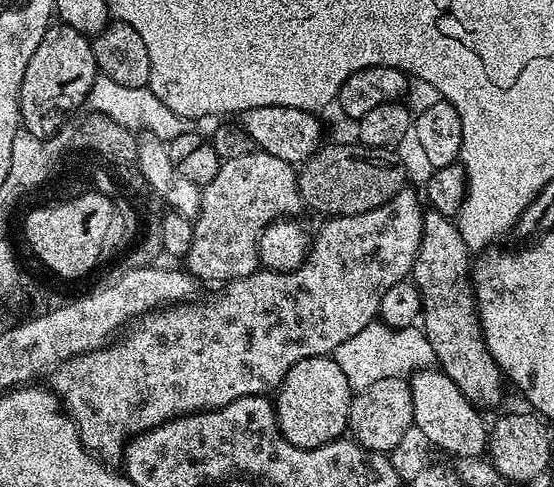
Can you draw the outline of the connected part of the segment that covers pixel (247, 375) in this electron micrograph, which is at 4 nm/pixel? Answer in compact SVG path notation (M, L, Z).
M405 188L401 192L397 192L397 196L393 196L393 200L381 204L381 208L373 208L369 212L361 212L357 216L328 217L324 221L327 223L316 234L313 234L307 257L295 270L275 271L260 268L254 274L226 283L220 289L223 290L220 294L215 294L212 298L205 299L204 302L192 300L153 310L150 314L143 315L138 325L131 328L136 328L136 330L128 329L126 333L116 337L110 344L102 346L100 350L91 350L88 354L79 354L76 358L70 358L68 362L62 362L50 375L50 378L52 377L51 383L49 383L50 389L59 397L65 413L75 421L75 426L79 430L79 439L83 441L83 445L87 447L90 453L98 456L107 464L114 463L111 462L114 458L115 461L122 459L123 449L127 447L128 442L135 435L165 424L171 418L179 418L182 414L197 414L200 410L220 410L225 404L229 404L233 400L241 400L245 396L266 395L281 385L283 377L287 375L289 368L293 368L293 364L306 358L334 355L335 349L341 344L345 344L345 340L349 340L349 336L357 336L357 332L361 332L361 328L365 328L370 322L376 321L380 317L379 309L383 303L385 292L389 292L389 288L393 288L399 282L404 281L411 273L421 244L421 224L423 223L424 209L425 206L420 195L418 198L411 191L411 188Z

